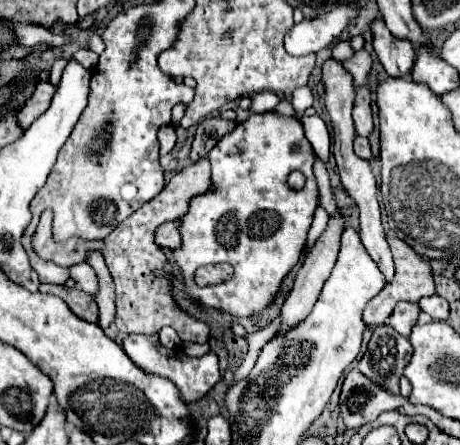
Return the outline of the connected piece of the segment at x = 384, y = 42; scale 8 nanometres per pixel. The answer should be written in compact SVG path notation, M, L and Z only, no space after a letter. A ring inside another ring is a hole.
M382 17L374 19L370 29L372 29L374 51L380 59L380 63L384 65L386 73L390 77L408 75L414 65L414 45L410 45L410 41L406 41L406 39L394 37L386 29L386 23L382 21Z

